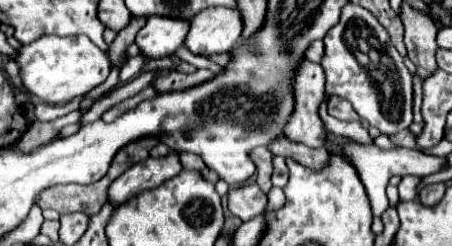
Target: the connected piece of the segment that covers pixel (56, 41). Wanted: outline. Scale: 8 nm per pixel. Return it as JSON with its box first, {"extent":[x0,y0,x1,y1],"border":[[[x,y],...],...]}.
{"extent":[17,36,111,104],"border":[[[43,36],[19,50],[17,64],[21,68],[23,86],[29,94],[47,104],[67,104],[103,84],[111,72],[109,54],[99,50],[87,36]]]}

